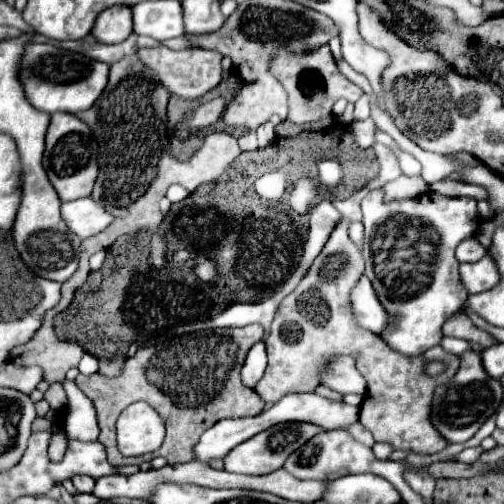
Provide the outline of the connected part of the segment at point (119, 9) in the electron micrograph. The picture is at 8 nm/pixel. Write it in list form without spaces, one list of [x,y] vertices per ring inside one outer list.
[[[112,6],[104,10],[96,24],[92,34],[102,44],[118,44],[126,40],[132,34],[132,8],[130,6]]]

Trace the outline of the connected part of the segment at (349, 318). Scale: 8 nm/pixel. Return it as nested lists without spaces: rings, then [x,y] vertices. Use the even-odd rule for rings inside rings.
[[[344,220],[336,226],[336,230],[332,232],[324,250],[318,254],[318,258],[310,266],[308,274],[302,278],[298,288],[294,288],[282,300],[282,304],[278,308],[280,316],[274,318],[276,324],[272,324],[270,336],[264,340],[266,352],[268,352],[268,366],[266,366],[262,380],[256,384],[254,390],[258,392],[258,396],[264,402],[270,402],[270,404],[276,404],[282,396],[286,396],[290,392],[314,392],[314,388],[320,386],[320,364],[326,366],[332,360],[330,356],[344,356],[344,354],[358,352],[356,368],[368,382],[368,390],[366,390],[362,410],[360,410],[360,424],[374,434],[376,442],[388,442],[396,450],[410,450],[416,454],[436,454],[448,446],[448,440],[442,438],[442,434],[430,422],[432,394],[434,394],[436,386],[448,384],[454,378],[454,374],[460,368],[460,356],[446,352],[442,346],[432,346],[426,352],[426,356],[404,356],[404,354],[388,348],[388,344],[384,342],[384,338],[380,334],[374,334],[374,332],[362,328],[356,322],[356,316],[354,316],[352,306],[350,306],[350,292],[356,286],[356,282],[362,278],[362,274],[364,274],[364,258],[362,258],[360,246],[356,246],[348,238],[348,222]],[[430,358],[432,360],[448,360],[446,374],[440,374],[436,378],[426,376],[424,362]]]

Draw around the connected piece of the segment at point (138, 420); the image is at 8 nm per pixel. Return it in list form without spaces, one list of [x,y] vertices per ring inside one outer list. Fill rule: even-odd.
[[[148,402],[130,404],[118,418],[118,448],[124,456],[142,456],[162,446],[164,420]]]

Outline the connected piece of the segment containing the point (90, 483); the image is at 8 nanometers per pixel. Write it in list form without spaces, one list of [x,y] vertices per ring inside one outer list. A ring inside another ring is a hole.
[[[74,476],[74,478],[72,478],[72,484],[76,486],[78,492],[92,492],[96,480],[90,478],[90,476]]]

